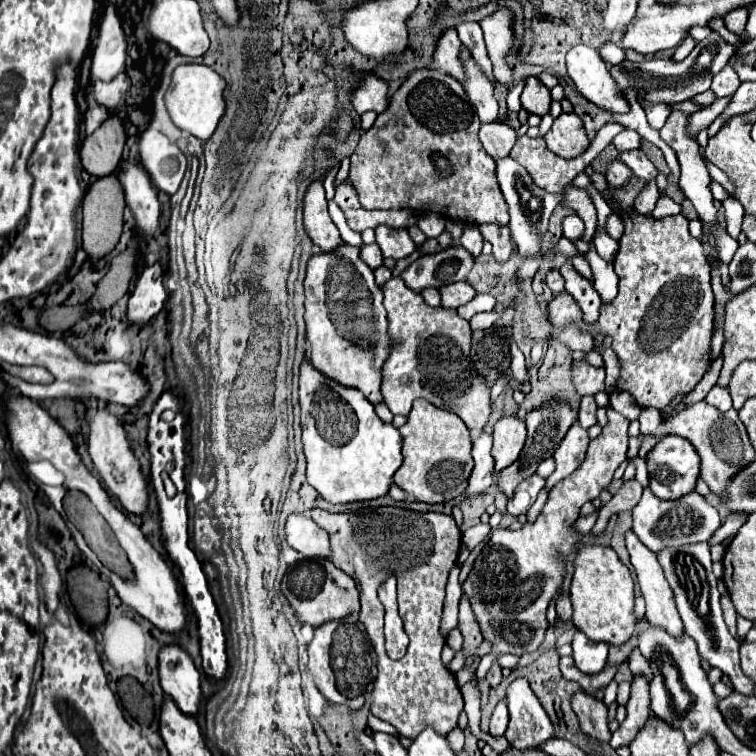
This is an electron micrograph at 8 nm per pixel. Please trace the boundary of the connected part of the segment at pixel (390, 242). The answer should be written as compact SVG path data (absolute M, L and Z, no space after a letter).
M379 225L375 229L375 241L383 251L383 257L393 257L403 259L415 251L415 243L411 241L407 229L395 229L389 225Z

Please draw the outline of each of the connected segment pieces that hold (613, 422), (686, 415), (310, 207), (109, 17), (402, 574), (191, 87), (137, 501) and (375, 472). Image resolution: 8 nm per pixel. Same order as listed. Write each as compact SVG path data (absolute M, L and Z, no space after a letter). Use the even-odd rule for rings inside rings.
M607 405L607 419L609 421L603 427L603 433L591 439L587 457L579 465L579 469L549 491L549 499L537 521L525 523L519 531L495 529L489 543L477 557L473 571L461 585L463 595L471 601L471 609L475 613L475 619L479 621L483 639L491 643L491 653L483 655L479 661L479 679L487 675L491 665L503 653L523 655L535 651L543 643L545 631L549 627L545 619L547 605L563 585L567 557L573 553L573 545L581 537L571 529L571 525L579 517L581 505L599 497L599 493L609 487L615 469L627 459L629 421L611 405ZM557 553L563 555L563 561L557 559Z
M705 401L685 405L681 411L667 417L661 423L657 437L669 435L669 433L685 437L695 447L697 455L701 457L701 479L709 485L709 489L715 495L723 495L725 483L735 475L735 471L739 471L743 465L747 465L755 455L755 451L749 443L745 425L737 417L737 411L735 409L719 411Z
M315 179L303 197L303 225L311 241L321 249L329 251L333 249L341 235L331 221L327 213L327 199L325 199L325 189L323 189L323 179Z
M109 5L99 25L99 37L93 47L93 55L91 55L93 59L91 81L97 81L97 79L111 81L115 75L123 73L125 71L125 49L127 49L127 41L123 35L121 21L117 17L117 9L115 5Z
M381 507L381 513L373 511L373 515L309 509L305 515L329 533L331 561L361 587L359 621L365 625L377 653L377 679L371 691L371 713L391 723L401 737L415 739L425 727L433 727L437 733L447 735L457 727L457 719L463 711L463 697L455 683L455 675L441 663L443 637L439 633L447 575L455 565L461 547L461 533L455 519L443 513L417 513L401 507ZM373 571L381 575L381 579L387 579L389 575L397 577L399 615L405 633L409 635L407 653L397 661L391 659L383 647L383 605L377 599L381 579L371 577Z
M187 63L187 65L175 67L173 77L171 77L171 85L165 93L165 107L169 111L171 121L181 131L187 131L193 137L207 141L213 135L213 131L225 111L223 89L225 89L225 81L207 65Z
M95 411L89 421L89 455L93 459L95 469L99 471L103 483L107 489L121 501L121 505L131 513L145 513L147 509L147 491L145 491L145 479L141 475L141 467L137 457L131 451L131 445L125 437L125 431L121 427L121 421L111 415L109 411Z
M307 357L299 369L299 405L307 481L329 503L353 503L387 495L393 473L399 469L401 433L385 425L367 397L355 387L343 387L317 371Z

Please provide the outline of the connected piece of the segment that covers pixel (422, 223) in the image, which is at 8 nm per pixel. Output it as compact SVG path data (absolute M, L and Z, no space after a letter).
M427 213L419 219L417 225L427 237L439 237L445 229L445 217L439 215L439 213Z

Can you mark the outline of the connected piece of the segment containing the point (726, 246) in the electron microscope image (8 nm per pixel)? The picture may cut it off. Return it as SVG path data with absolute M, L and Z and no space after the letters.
M713 225L713 237L715 237L715 247L719 253L719 259L727 265L739 247L737 241L733 237L729 237L725 227L721 227L721 225Z

